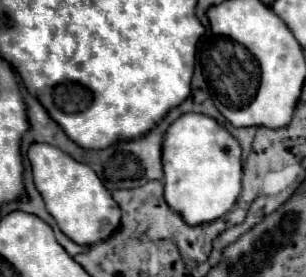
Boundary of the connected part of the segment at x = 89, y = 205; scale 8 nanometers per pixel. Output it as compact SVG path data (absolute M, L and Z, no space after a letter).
M33 143L27 151L27 157L33 167L35 187L41 193L47 211L71 241L79 245L93 245L107 239L117 229L121 209L89 165L75 161L59 147L51 147L47 143Z

